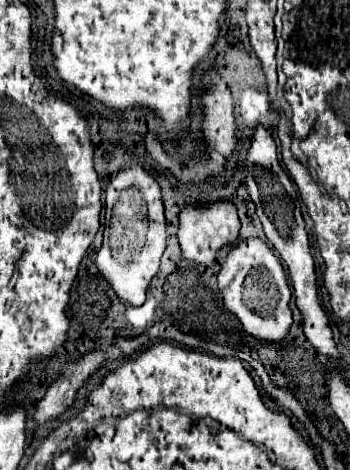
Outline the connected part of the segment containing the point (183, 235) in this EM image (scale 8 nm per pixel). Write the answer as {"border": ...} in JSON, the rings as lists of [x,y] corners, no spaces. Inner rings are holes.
{"border":[[[229,201],[215,203],[211,207],[187,207],[187,209],[181,211],[179,231],[177,231],[181,253],[189,261],[195,261],[203,267],[211,267],[217,259],[217,251],[221,247],[237,241],[239,229],[241,229],[241,223],[239,223],[239,217],[237,217],[237,209]]]}

